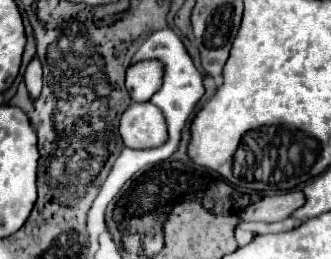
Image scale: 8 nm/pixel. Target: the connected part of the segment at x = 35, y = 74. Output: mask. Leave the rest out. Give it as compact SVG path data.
M35 55L31 61L29 61L29 65L27 65L27 69L25 69L25 85L27 85L27 91L29 91L29 95L35 99L35 97L39 97L39 93L41 93L41 61L39 61L39 57Z

